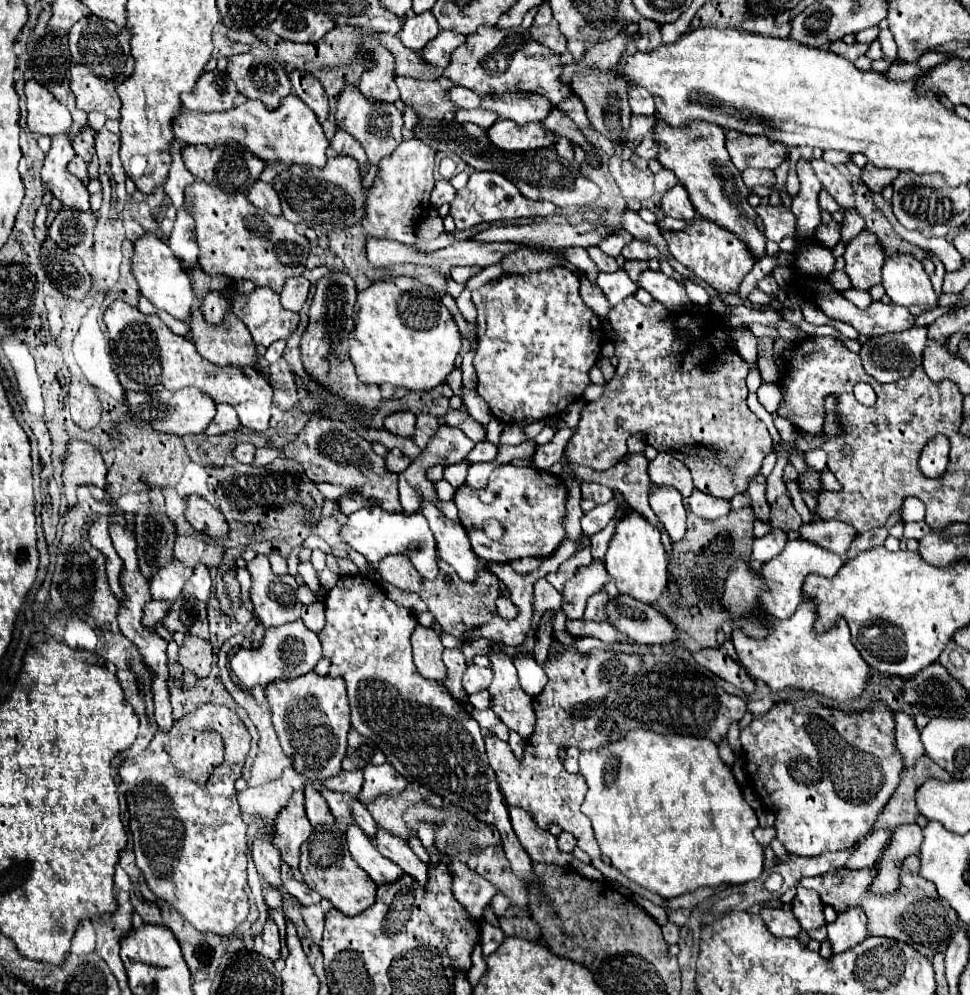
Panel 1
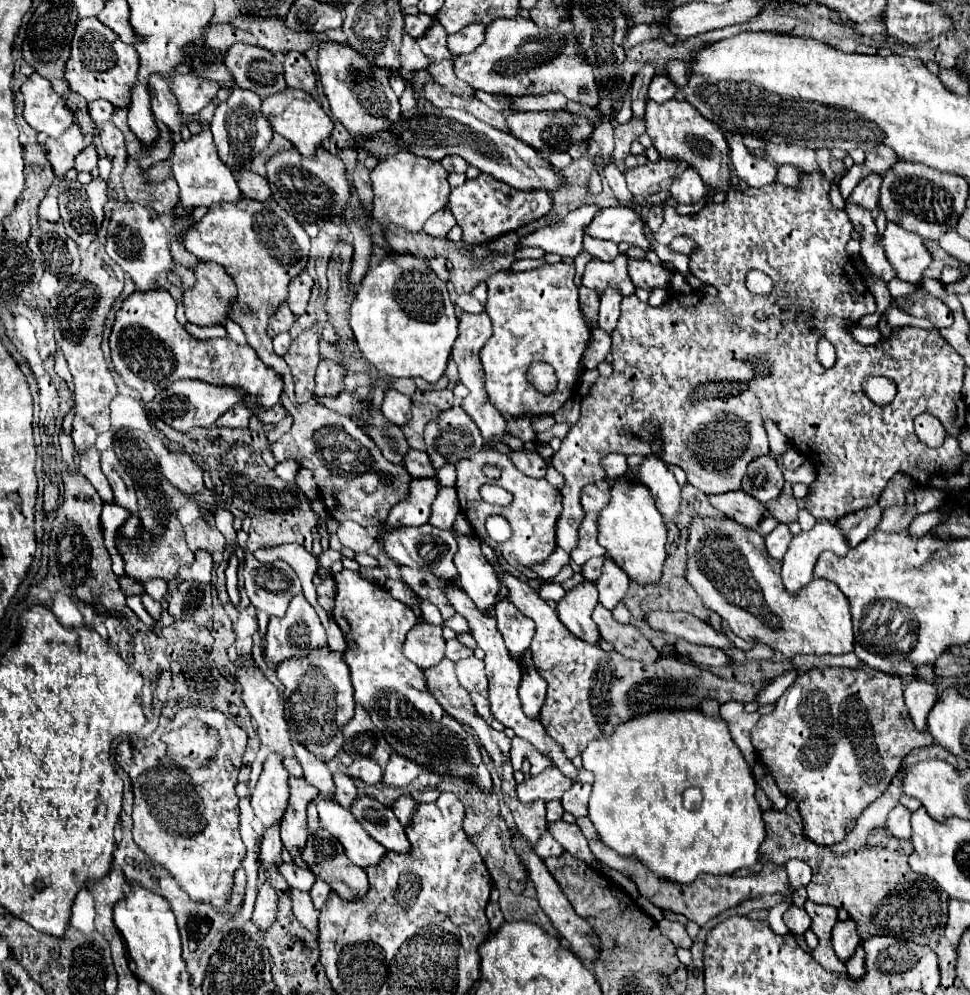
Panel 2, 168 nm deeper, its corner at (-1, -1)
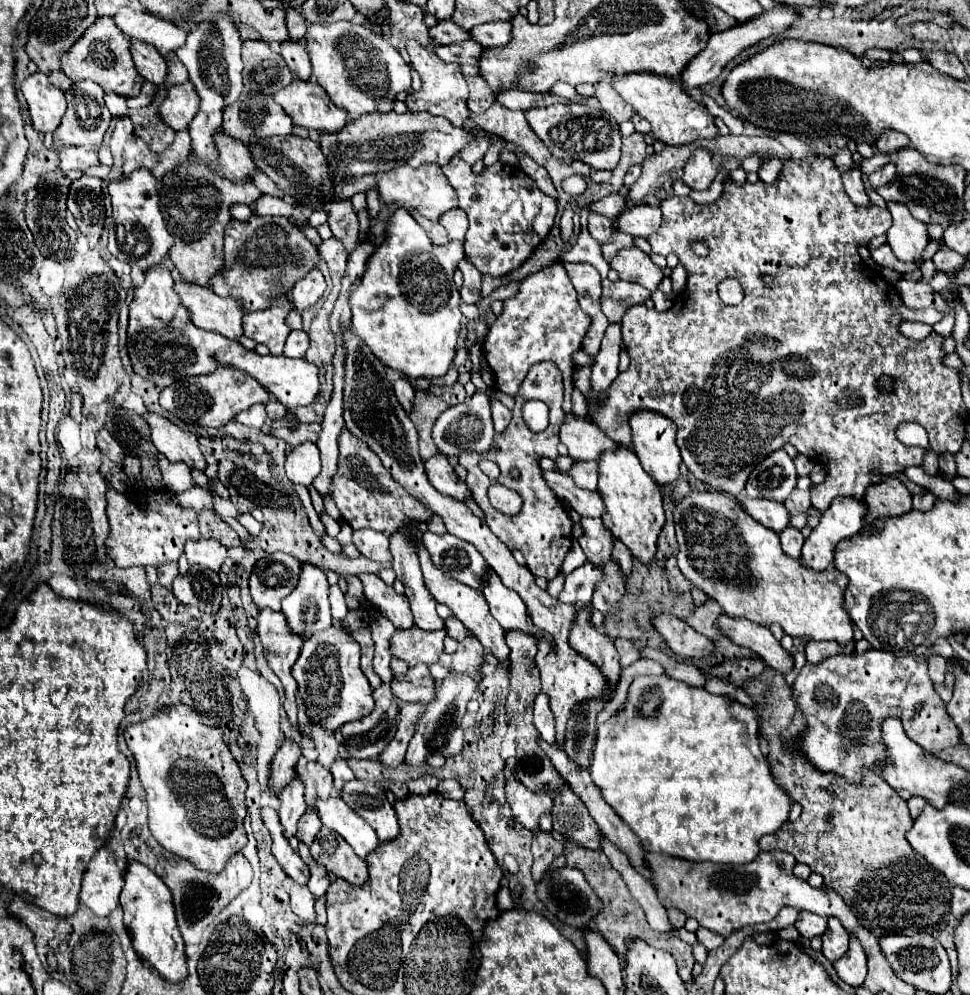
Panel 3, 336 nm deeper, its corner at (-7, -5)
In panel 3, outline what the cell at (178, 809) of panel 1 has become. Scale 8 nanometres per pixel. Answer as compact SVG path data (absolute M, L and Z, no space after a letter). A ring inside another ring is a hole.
M177 704L155 710L155 714L145 722L129 726L123 736L135 756L137 772L147 792L149 828L157 842L161 842L161 846L165 846L169 852L191 858L193 864L199 864L203 870L213 874L221 872L225 862L247 844L243 828L247 782L243 780L241 768L231 756L223 734L215 728L207 728L201 722L195 722L195 710L185 704Z

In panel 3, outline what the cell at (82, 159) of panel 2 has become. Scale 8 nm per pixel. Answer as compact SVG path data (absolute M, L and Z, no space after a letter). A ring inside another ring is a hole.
M63 146L59 150L59 166L63 172L69 170L87 170L89 166L97 164L97 152L95 150L87 150L83 146Z

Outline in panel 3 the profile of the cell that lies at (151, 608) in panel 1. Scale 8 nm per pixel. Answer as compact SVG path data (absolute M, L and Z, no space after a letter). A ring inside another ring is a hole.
M167 562L167 564L161 564L159 566L159 584L163 586L171 586L173 578L179 574L179 566L177 562Z

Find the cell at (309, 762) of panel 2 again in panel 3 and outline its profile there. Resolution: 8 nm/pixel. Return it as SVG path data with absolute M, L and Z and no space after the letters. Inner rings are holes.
M261 610L257 622L259 622L257 634L263 642L269 666L285 686L285 712L289 720L297 724L297 704L295 704L297 682L291 674L291 668L299 658L303 640L299 634L293 634L289 630L287 618L283 612Z

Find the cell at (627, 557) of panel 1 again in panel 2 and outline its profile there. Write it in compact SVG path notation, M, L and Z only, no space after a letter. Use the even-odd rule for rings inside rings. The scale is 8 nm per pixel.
M615 480L611 484L611 500L609 504L601 510L599 516L599 544L607 550L607 556L637 584L647 586L647 584L655 584L659 582L661 574L663 574L663 564L667 560L667 550L665 550L665 542L667 542L667 530L663 524L663 518L659 514L659 510L655 508L655 500L651 498L649 490L643 488L641 482L619 482Z

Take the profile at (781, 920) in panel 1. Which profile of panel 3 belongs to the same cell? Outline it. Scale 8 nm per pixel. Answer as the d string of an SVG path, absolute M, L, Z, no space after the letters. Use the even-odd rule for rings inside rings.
M801 912L801 918L797 918L795 928L803 938L813 938L821 936L827 930L827 918L813 914L813 912Z

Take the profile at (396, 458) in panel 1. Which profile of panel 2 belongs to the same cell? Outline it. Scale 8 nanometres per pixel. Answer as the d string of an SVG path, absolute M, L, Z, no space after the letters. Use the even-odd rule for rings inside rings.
M409 450L403 458L403 468L407 468L407 472L413 478L417 478L417 476L435 476L435 470L431 470L431 462L427 458L427 452Z

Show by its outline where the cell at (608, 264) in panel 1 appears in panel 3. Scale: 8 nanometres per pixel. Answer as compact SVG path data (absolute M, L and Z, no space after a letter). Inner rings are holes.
M587 204L587 208L589 208L589 234L591 234L597 242L605 244L605 242L611 238L611 234L615 232L615 226L613 226L611 218L607 218L607 216L591 210L589 204Z

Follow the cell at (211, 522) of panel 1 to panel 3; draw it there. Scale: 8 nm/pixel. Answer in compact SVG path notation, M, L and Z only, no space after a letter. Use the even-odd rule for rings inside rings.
M147 412L145 422L149 424L153 444L161 454L169 460L185 460L191 468L205 470L205 458L199 450L195 434L177 428L171 420L155 412Z

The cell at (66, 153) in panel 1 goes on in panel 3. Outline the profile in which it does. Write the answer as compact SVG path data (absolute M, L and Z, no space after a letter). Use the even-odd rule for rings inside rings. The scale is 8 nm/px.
M79 80L79 82L73 82L71 90L67 90L65 96L67 96L69 106L67 106L67 112L61 118L61 124L55 132L53 148L61 148L61 146L93 146L93 148L99 148L103 134L109 128L109 122L113 118L105 106L103 88L99 84L95 84L93 80Z

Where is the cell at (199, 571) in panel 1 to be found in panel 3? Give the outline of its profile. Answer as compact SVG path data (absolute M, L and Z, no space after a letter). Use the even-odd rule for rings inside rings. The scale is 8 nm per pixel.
M199 538L185 542L185 554L191 564L199 564L217 572L227 558L227 548L213 538Z

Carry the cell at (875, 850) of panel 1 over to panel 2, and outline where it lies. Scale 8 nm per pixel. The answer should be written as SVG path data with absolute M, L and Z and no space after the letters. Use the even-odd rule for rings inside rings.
M899 804L897 808L893 808L893 810L889 812L885 830L891 832L891 836L895 836L895 838L899 838L899 840L903 840L903 838L911 838L909 816L911 816L911 812Z

